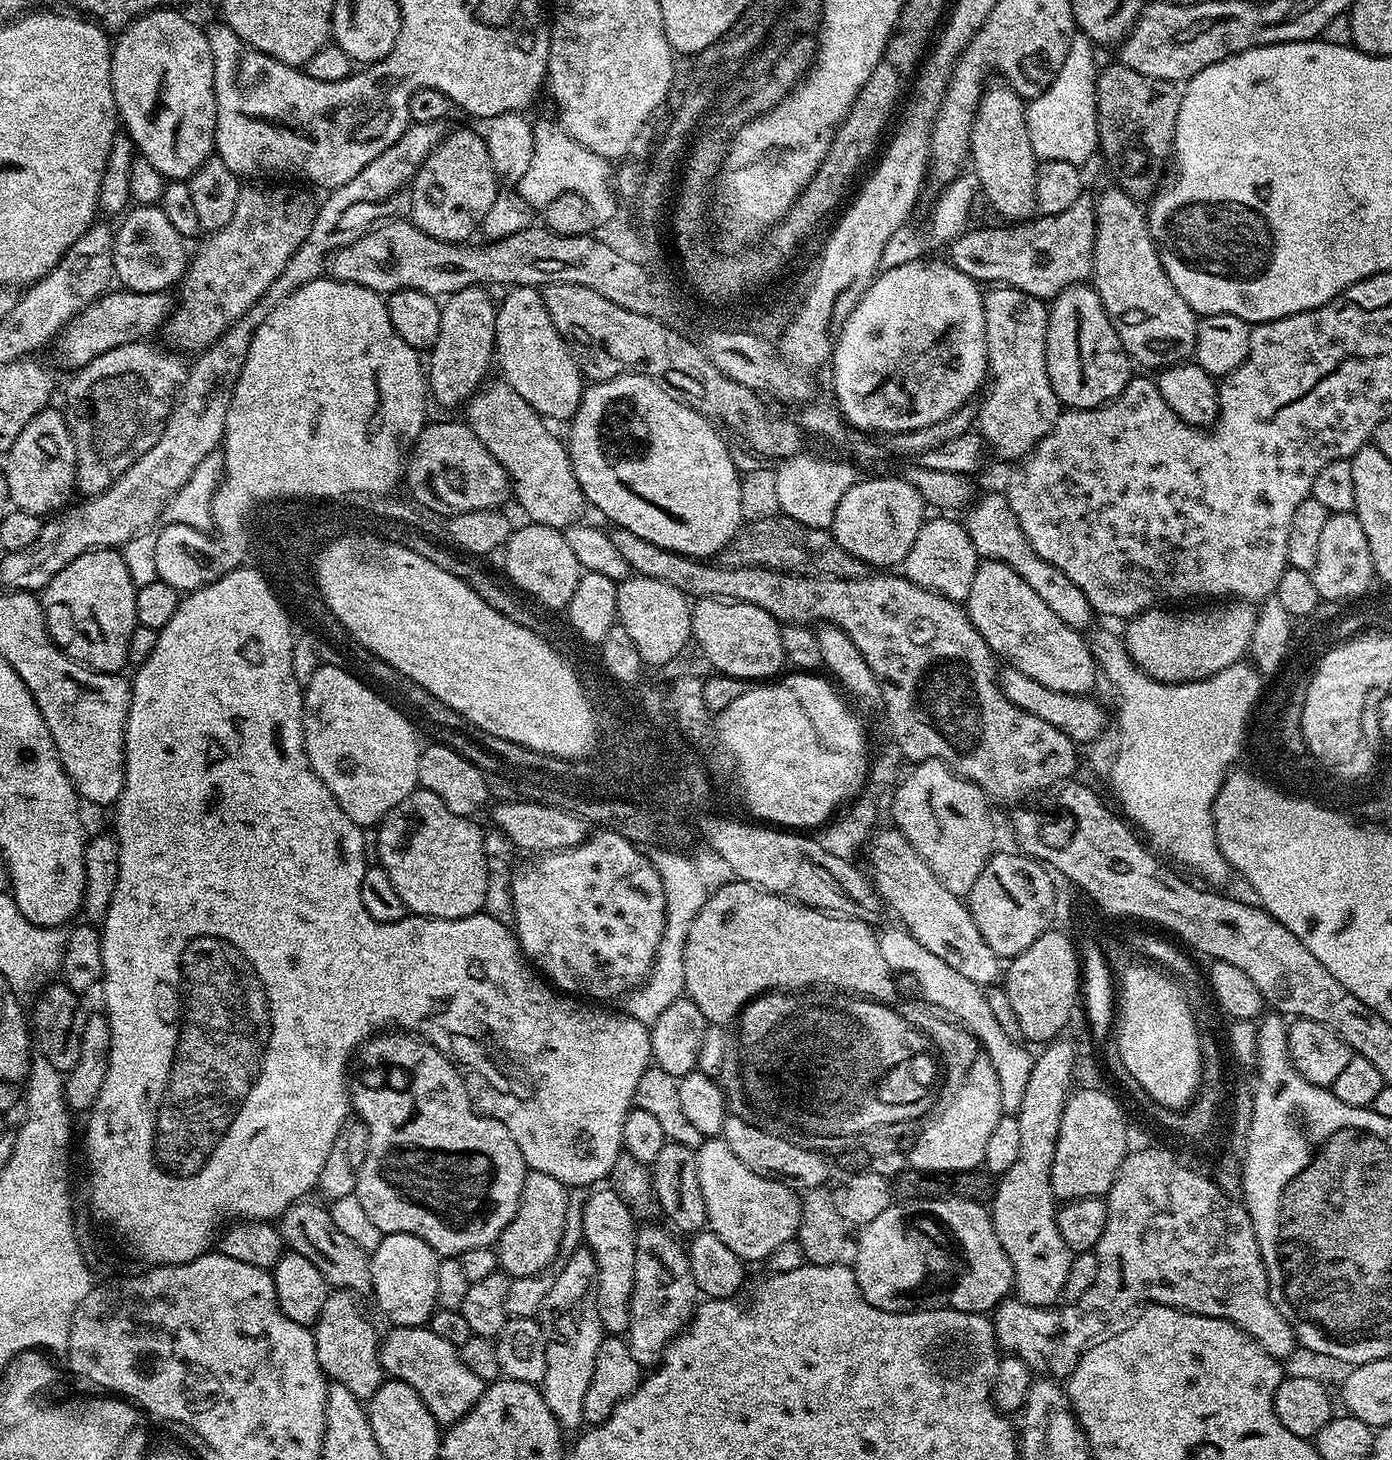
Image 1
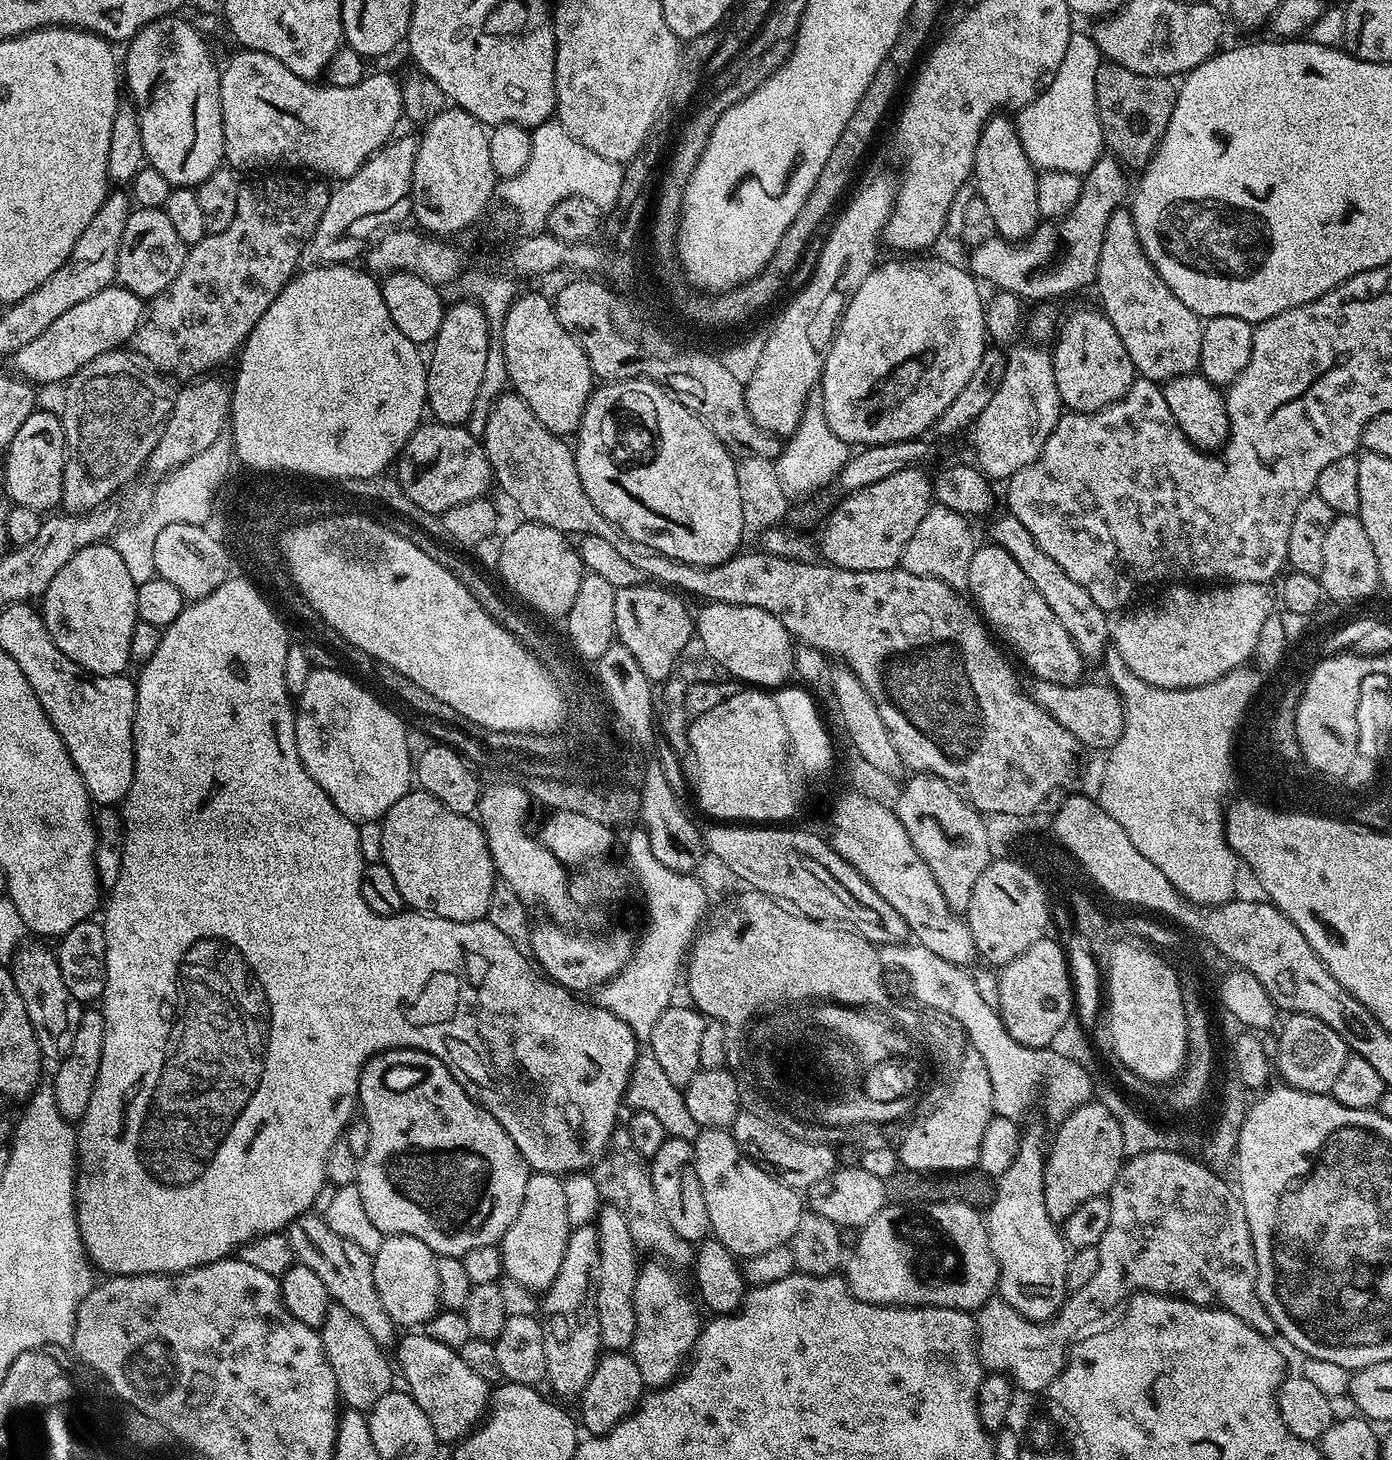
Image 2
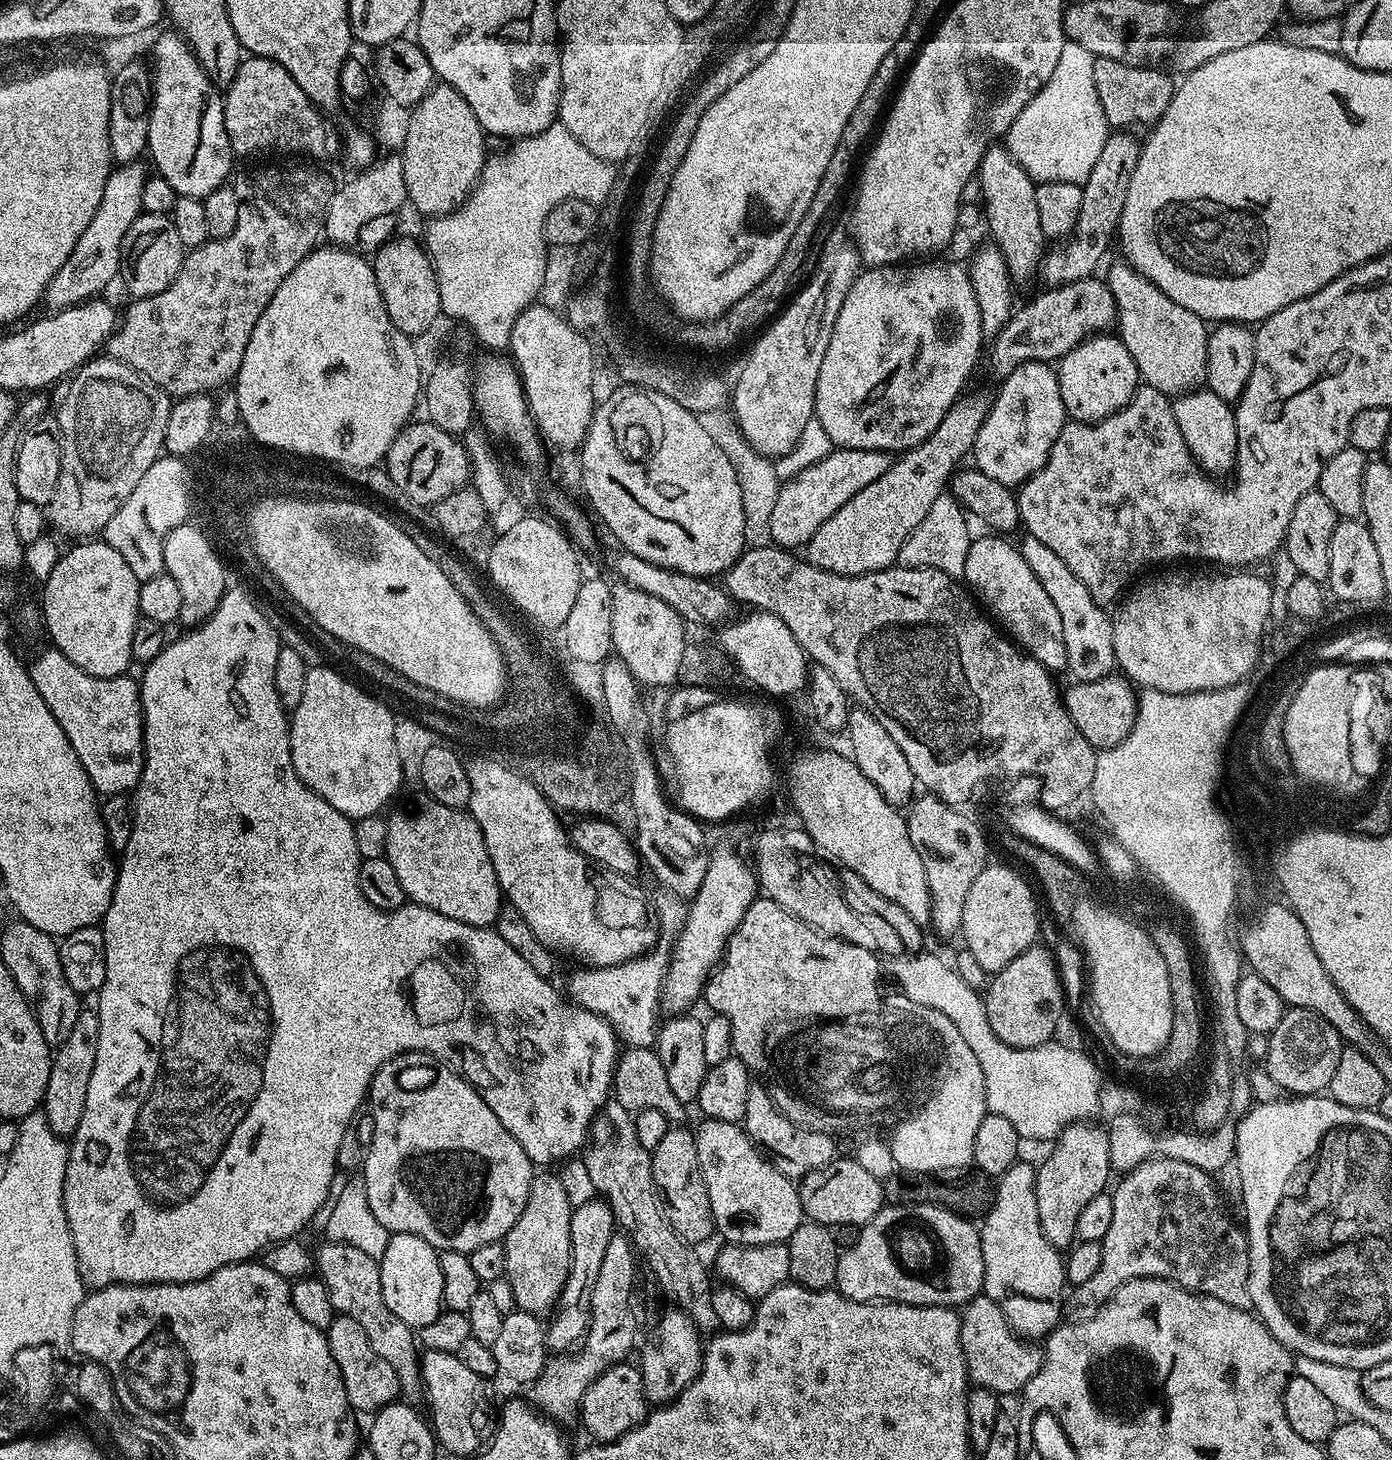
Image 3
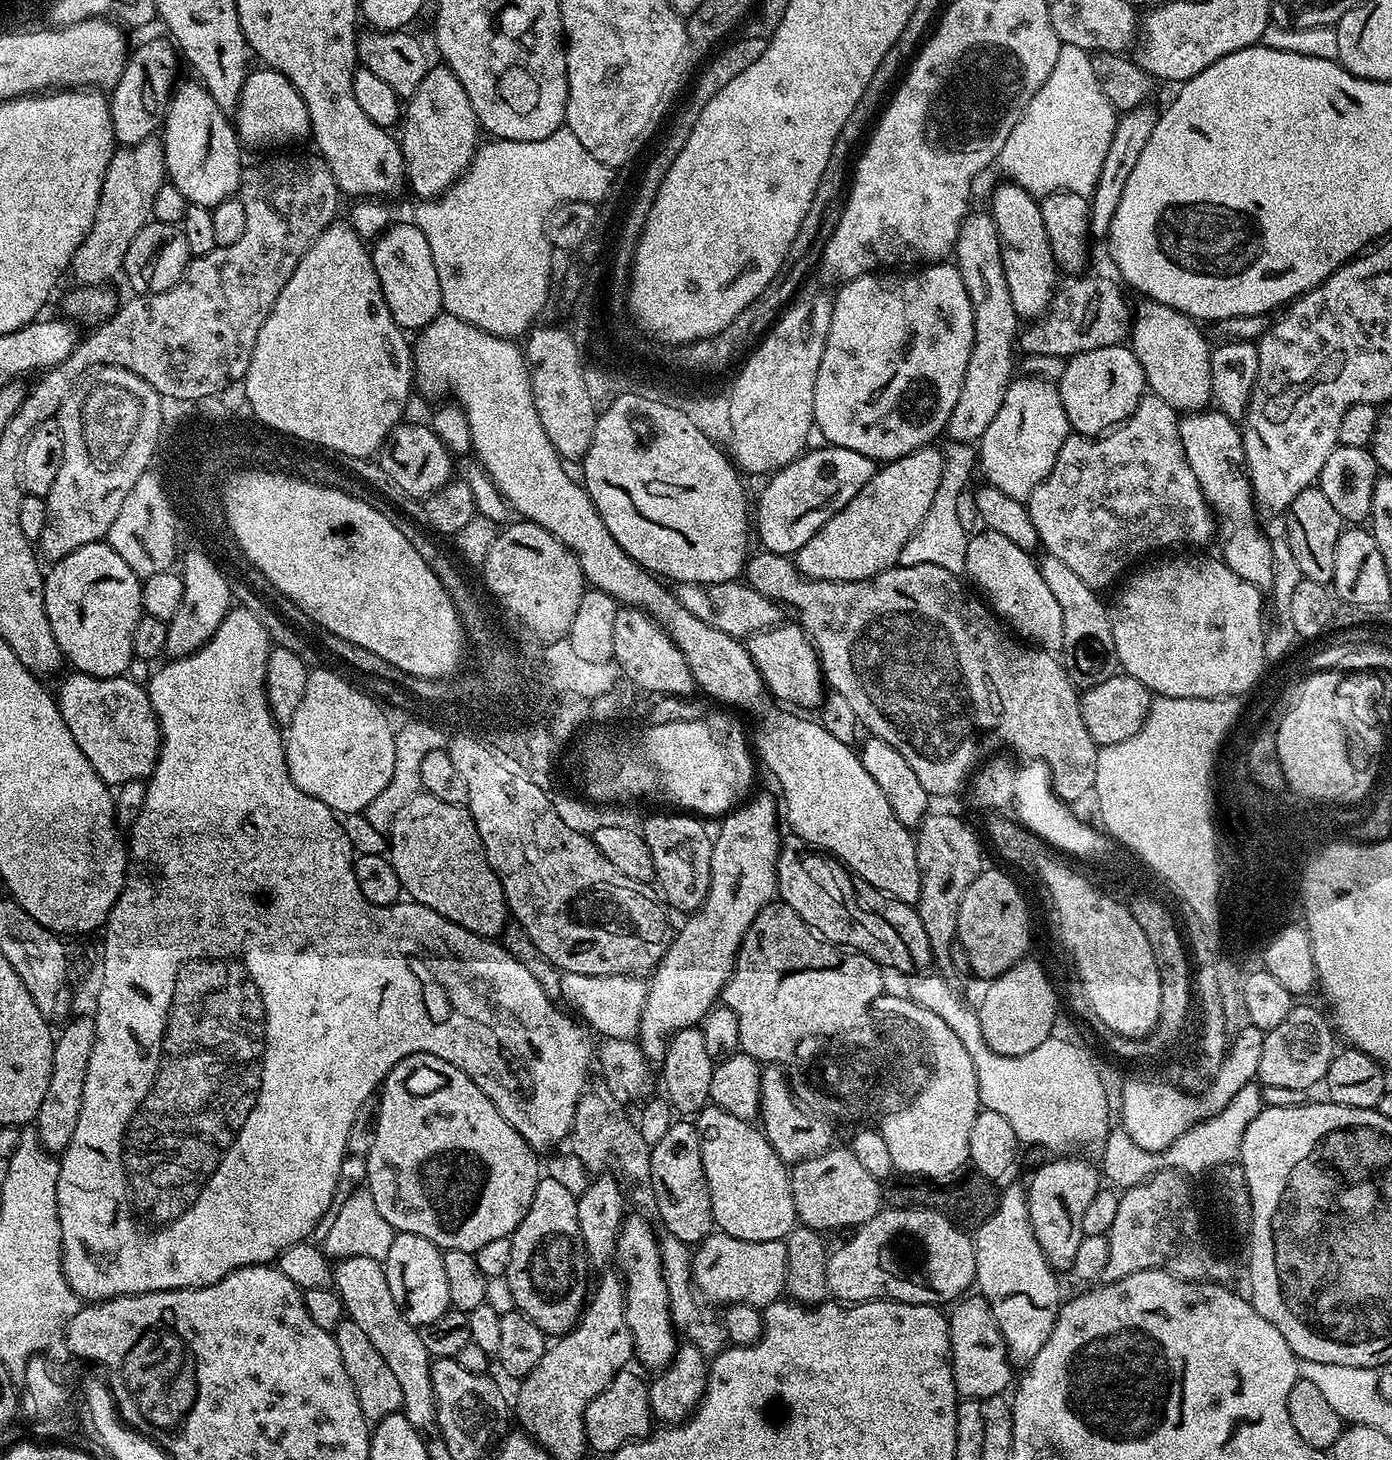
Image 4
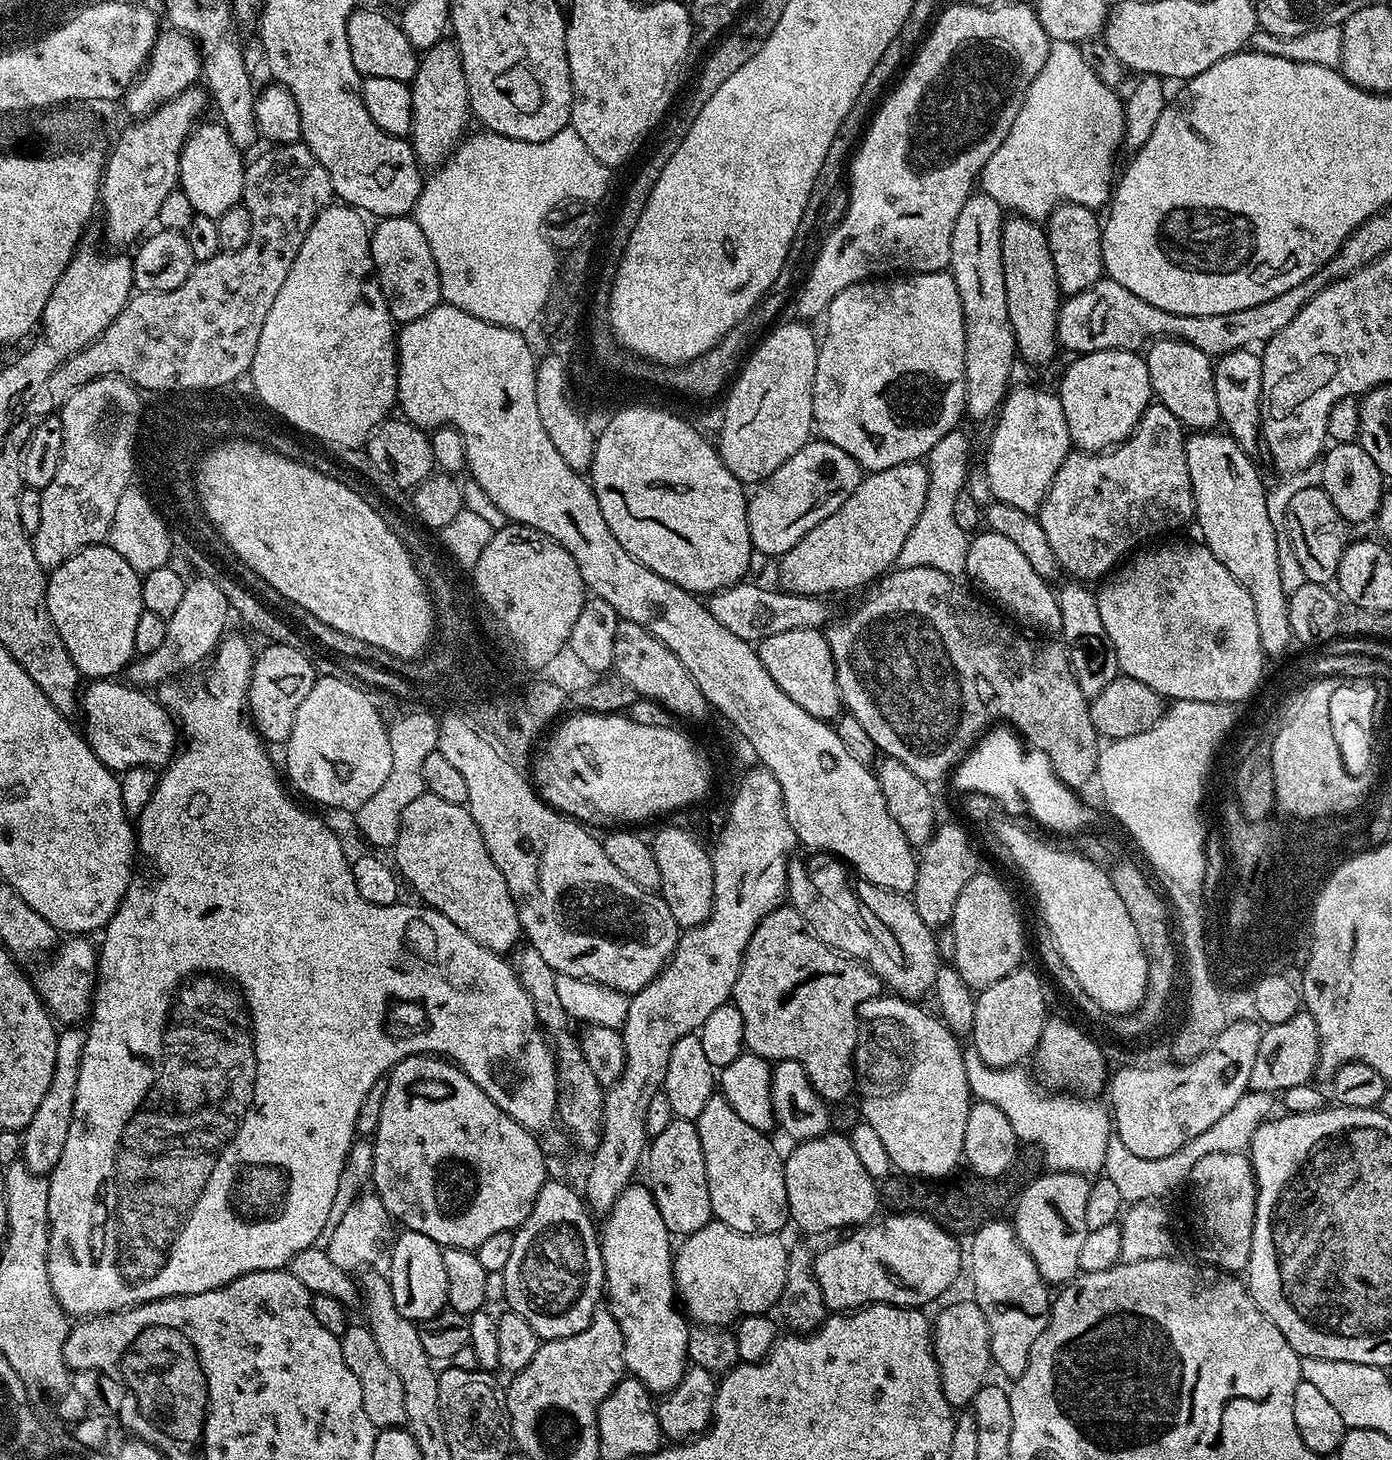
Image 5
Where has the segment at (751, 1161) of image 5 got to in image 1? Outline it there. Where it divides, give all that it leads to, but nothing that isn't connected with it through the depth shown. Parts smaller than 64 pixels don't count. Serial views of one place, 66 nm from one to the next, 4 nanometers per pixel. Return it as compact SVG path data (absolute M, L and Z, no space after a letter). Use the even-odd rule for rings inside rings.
M722 1138L705 1139L704 1143L695 1149L695 1153L698 1182L702 1186L702 1198L706 1202L707 1227L714 1234L718 1234L718 1238L722 1238L722 1242L726 1242L726 1246L730 1246L730 1250L734 1250L734 1254L738 1254L741 1260L767 1261L772 1252L778 1250L778 1246L782 1246L782 1242L797 1239L802 1200L789 1185L750 1170L750 1166L746 1166L742 1158L738 1158L738 1154L734 1154L734 1150L730 1150L730 1146Z

